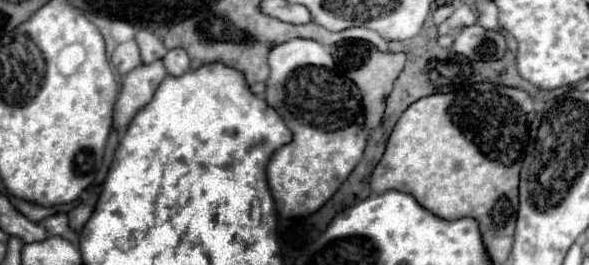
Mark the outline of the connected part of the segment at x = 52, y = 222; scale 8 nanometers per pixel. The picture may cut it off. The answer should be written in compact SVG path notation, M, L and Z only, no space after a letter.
M57 214L57 216L51 216L43 222L45 230L49 236L63 236L65 240L69 240L71 244L77 246L77 240L79 240L79 234L75 234L69 226L67 226L67 214Z

